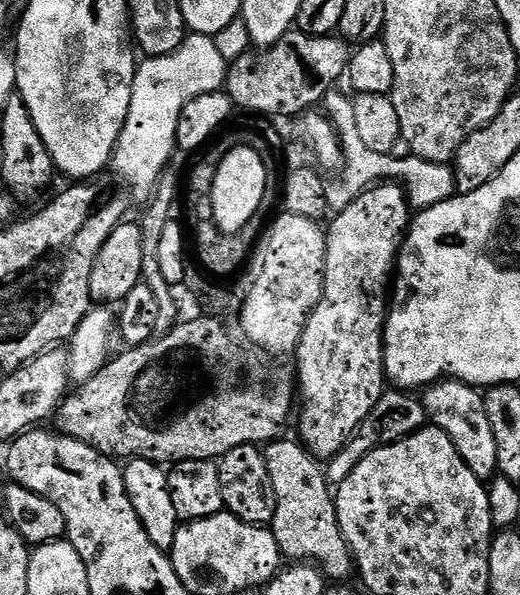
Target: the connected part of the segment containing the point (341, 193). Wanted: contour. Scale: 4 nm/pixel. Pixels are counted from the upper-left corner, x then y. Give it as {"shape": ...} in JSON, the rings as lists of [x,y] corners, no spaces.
{"shape":[[[340,93],[327,94],[322,103],[323,109],[330,115],[333,126],[340,134],[340,144],[344,147],[342,173],[339,175],[339,177],[341,176],[340,186],[334,186],[334,184],[328,186],[329,211],[345,210],[359,194],[365,194],[380,183],[402,184],[404,192],[408,196],[409,207],[416,212],[430,208],[434,204],[442,204],[454,197],[457,193],[456,178],[453,176],[449,163],[431,162],[415,156],[396,158],[397,156],[370,152],[370,148],[366,148],[366,144],[362,144],[362,139],[358,137],[358,127],[354,125],[353,99]]]}

